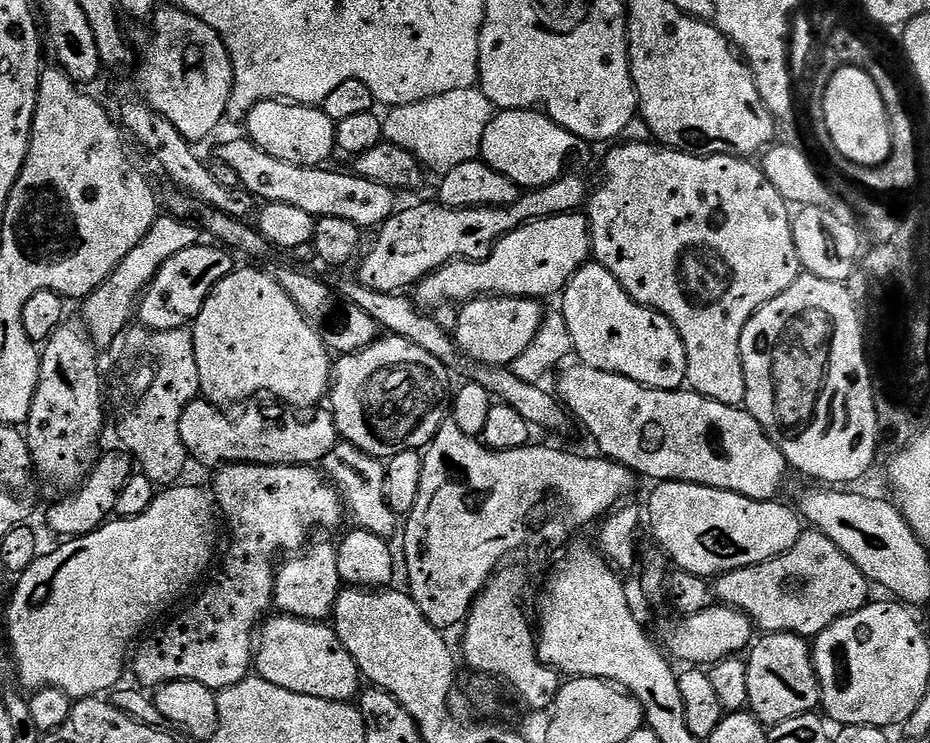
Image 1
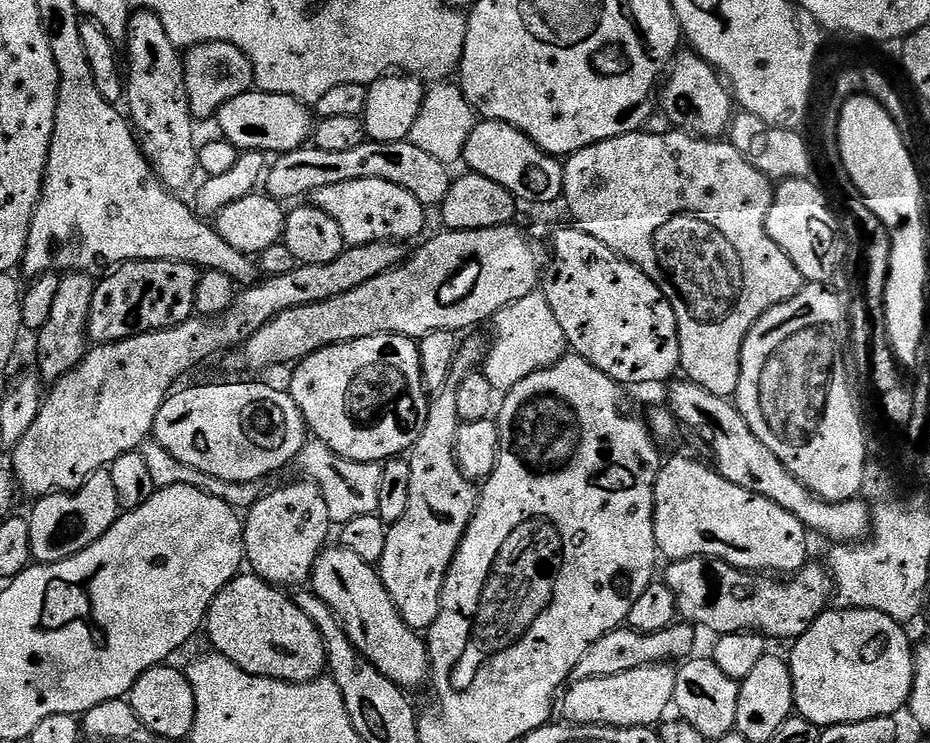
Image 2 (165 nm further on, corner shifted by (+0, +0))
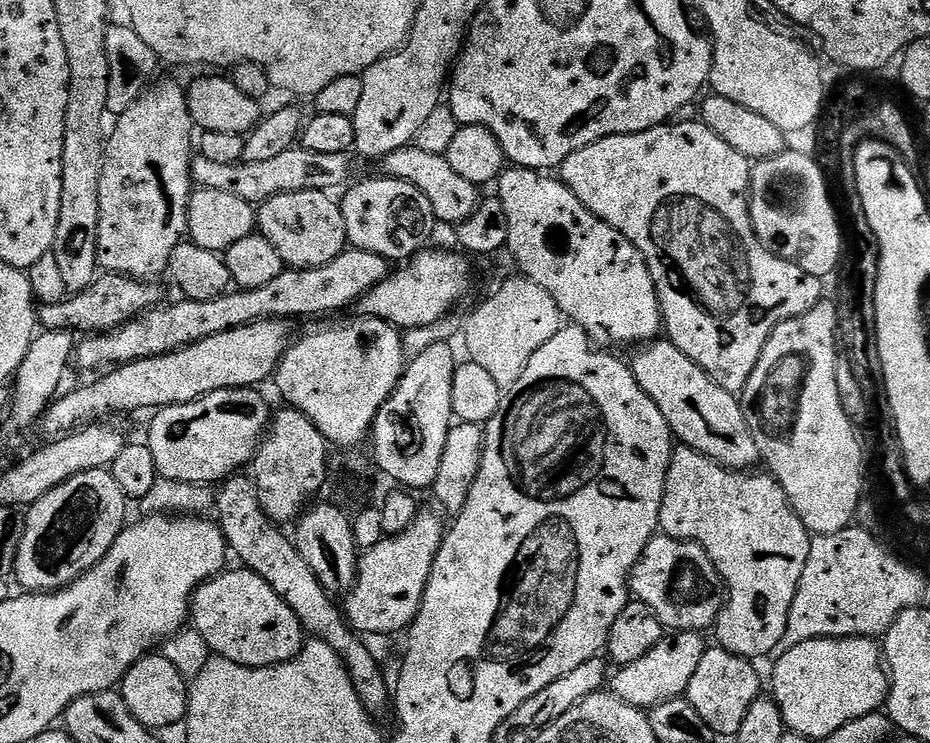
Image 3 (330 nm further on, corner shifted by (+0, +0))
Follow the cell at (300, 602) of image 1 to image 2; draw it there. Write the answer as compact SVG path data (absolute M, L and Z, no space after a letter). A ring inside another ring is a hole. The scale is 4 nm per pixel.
M299 478L293 484L281 483L277 488L274 489L270 494L266 494L266 498L262 498L257 502L254 507L247 509L246 515L243 517L244 522L244 554L247 563L252 564L251 571L255 575L259 576L261 580L267 580L269 584L273 586L285 586L284 584L300 584L296 586L304 586L309 583L312 575L312 568L316 564L316 560L320 556L321 552L324 551L326 545L329 543L328 535L334 532L334 525L330 518L330 509L326 507L326 498L322 498L322 490L318 490L318 486L313 480L307 478Z

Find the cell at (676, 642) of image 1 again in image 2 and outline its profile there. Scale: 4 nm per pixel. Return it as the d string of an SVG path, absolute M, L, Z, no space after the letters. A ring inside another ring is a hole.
M677 622L658 634L642 634L627 626L615 628L613 632L598 638L598 642L594 642L594 646L590 646L586 654L582 654L582 662L578 662L578 666L572 671L571 679L577 681L586 678L606 678L647 664L683 661L693 655L692 647L696 644L696 635L697 629L687 622Z

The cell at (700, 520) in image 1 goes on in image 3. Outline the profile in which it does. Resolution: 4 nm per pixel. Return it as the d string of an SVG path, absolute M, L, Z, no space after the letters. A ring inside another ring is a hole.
M677 447L666 474L659 531L676 540L701 544L706 550L726 589L726 610L721 611L714 625L715 643L744 660L760 662L782 642L782 634L786 634L790 606L810 554L810 533L771 475L752 475L756 474L723 468L692 448Z

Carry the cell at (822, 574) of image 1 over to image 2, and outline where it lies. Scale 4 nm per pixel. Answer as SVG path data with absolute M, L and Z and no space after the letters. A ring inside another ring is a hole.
M695 556L689 560L678 560L667 565L668 573L662 576L663 583L670 586L676 599L676 611L687 623L697 629L709 628L717 637L737 634L759 634L765 638L795 642L810 625L829 607L828 596L833 595L831 575L823 563L809 562L799 572L787 578L773 578L768 574L757 574L743 568L732 568L721 560L709 560L707 556Z

